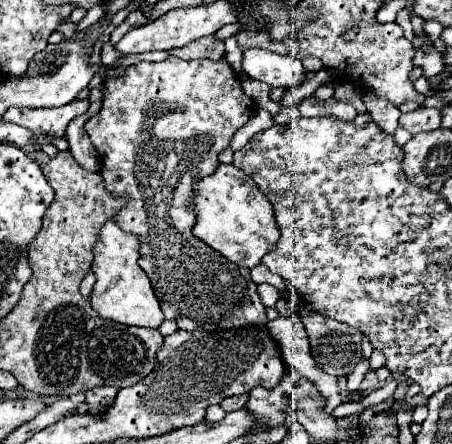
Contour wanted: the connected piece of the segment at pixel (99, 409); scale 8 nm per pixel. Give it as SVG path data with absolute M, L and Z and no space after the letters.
M95 387L85 393L85 403L89 405L89 415L103 415L115 401L117 389L115 387Z

